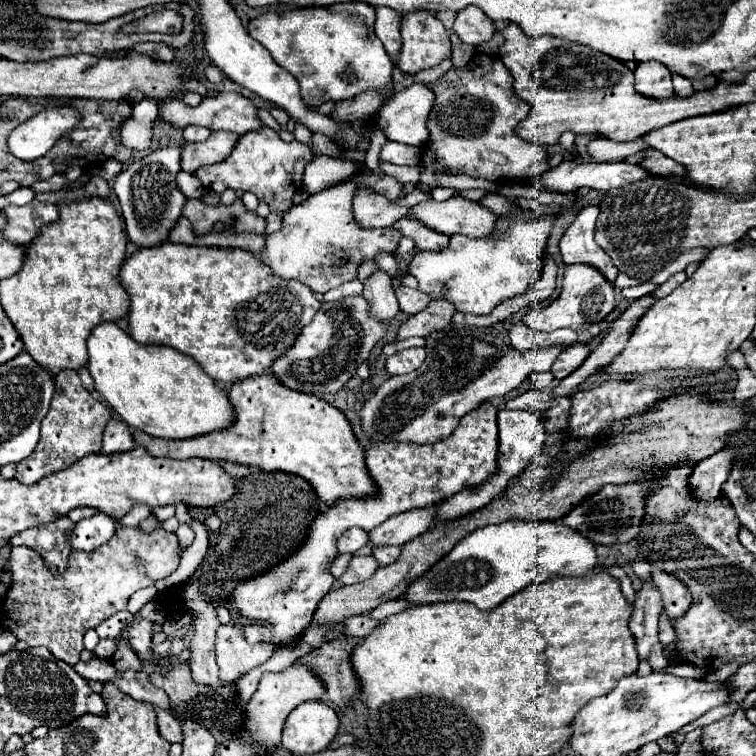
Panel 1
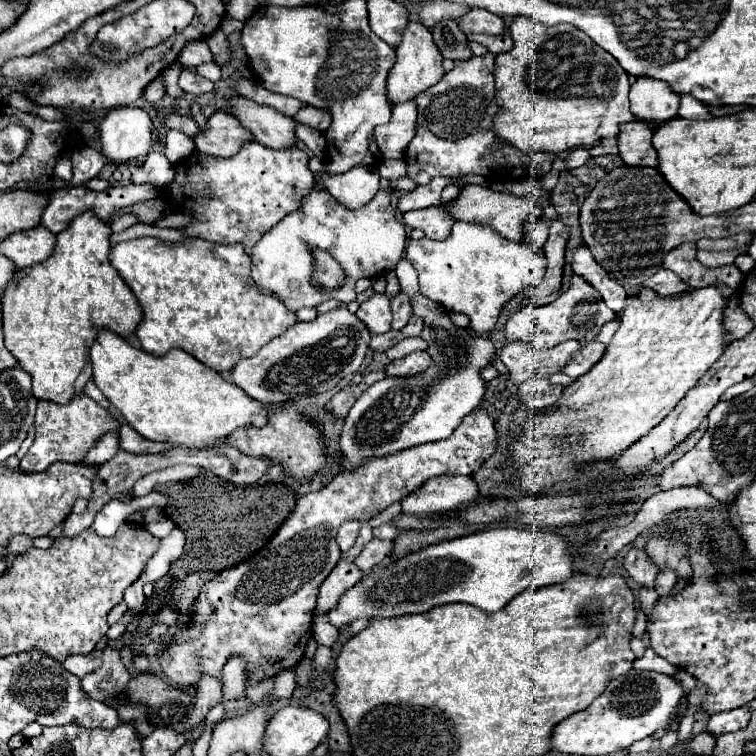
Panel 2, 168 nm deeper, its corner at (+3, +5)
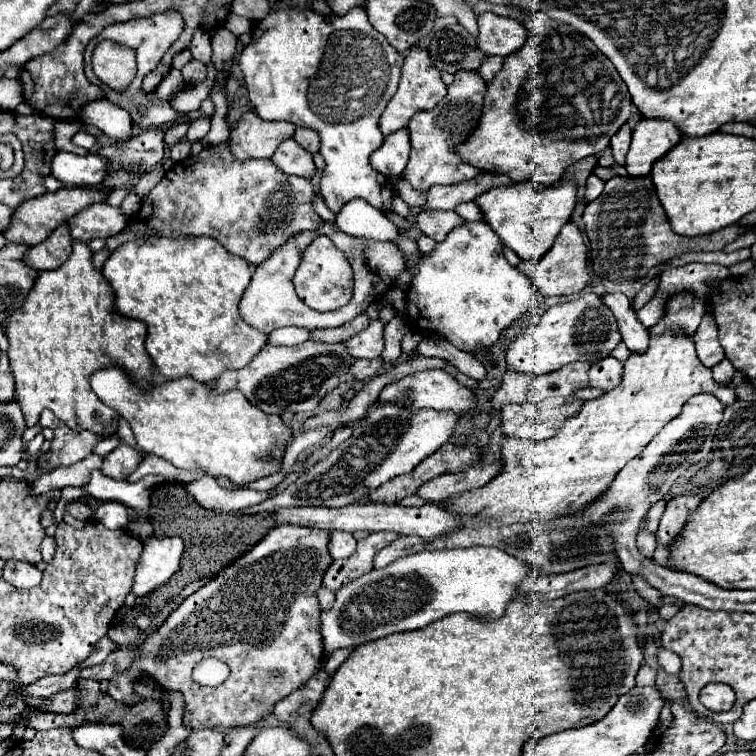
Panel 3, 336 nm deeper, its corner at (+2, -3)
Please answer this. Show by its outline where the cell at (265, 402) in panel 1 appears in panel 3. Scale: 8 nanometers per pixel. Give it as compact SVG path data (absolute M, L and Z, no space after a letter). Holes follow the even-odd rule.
M121 442L111 454L107 454L103 458L101 474L109 476L109 478L125 480L139 466L139 458L141 458L141 454L135 448Z

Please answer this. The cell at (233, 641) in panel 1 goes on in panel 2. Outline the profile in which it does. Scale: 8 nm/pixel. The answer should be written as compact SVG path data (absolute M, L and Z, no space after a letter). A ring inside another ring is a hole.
M232 656L228 658L228 662L224 664L222 668L222 684L224 684L224 696L220 702L224 700L236 700L236 698L242 698L244 696L244 682L246 682L246 662L244 658L238 658L238 656Z

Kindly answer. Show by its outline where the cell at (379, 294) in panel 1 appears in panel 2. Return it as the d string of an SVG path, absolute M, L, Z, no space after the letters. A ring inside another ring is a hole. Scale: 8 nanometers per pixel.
M374 292L368 300L364 300L356 312L356 316L368 326L372 334L382 334L390 330L392 324L392 310L390 310L390 298L382 292Z

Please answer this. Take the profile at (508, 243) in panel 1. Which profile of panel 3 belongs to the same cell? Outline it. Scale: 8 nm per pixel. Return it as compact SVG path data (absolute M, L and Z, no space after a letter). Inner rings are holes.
M465 222L431 254L419 258L417 274L407 292L405 318L411 330L437 332L455 348L473 352L481 344L495 344L505 328L539 304L543 304L541 292L505 260L497 234L485 222Z

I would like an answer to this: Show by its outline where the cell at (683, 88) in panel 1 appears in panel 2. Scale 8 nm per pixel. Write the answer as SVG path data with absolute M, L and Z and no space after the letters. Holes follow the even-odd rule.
M680 94L680 110L678 110L678 114L684 116L684 118L692 118L692 120L712 118L710 112L690 94Z

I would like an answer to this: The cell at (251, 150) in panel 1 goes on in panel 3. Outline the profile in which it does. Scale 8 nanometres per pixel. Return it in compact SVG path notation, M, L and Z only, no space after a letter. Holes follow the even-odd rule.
M219 144L219 146L207 146L207 148L201 150L201 154L189 156L189 158L185 158L185 160L173 164L173 168L167 170L167 174L163 176L163 180L149 192L149 196L145 198L145 202L141 202L141 208L139 208L137 216L135 216L135 218L129 218L127 225L119 234L107 238L105 248L107 248L107 250L115 250L115 248L119 248L119 246L125 244L125 242L135 240L140 232L148 235L160 235L159 237L168 237L170 234L183 234L183 236L191 236L191 234L193 234L193 236L209 236L209 238L215 238L227 252L231 252L231 254L235 254L235 256L241 256L249 266L259 266L261 262L265 262L265 260L273 254L275 248L283 246L291 236L295 236L295 234L299 234L299 232L303 232L303 230L317 230L317 228L323 224L323 220L319 218L319 214L317 214L315 208L313 208L313 194L315 194L315 192L313 192L313 186L311 186L311 182L309 182L307 178L287 176L287 174L283 174L271 160L243 160L243 162L241 162L241 160L233 158L229 146L223 146L223 144Z

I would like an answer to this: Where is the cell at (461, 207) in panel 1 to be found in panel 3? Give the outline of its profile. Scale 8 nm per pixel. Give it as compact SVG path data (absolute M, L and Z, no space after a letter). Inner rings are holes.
M567 176L549 186L533 180L523 180L487 190L475 202L483 210L485 222L493 228L493 232L501 238L505 246L509 246L521 260L539 262L553 246L559 230L563 228L563 224L569 222L575 210L577 184L573 178Z

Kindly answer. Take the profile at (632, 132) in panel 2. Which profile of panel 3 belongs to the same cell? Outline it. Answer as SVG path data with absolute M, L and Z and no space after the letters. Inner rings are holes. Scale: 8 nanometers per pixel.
M629 124L621 126L621 130L617 130L617 134L611 138L611 152L613 152L613 158L617 164L623 166L625 162L625 154L629 150L629 144L631 144L631 128Z

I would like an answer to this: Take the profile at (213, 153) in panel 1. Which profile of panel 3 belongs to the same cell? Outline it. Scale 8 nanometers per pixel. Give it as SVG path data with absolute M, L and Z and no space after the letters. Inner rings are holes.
M247 112L231 130L229 146L237 160L271 158L281 140L295 134L295 128L291 122L265 122L255 112Z

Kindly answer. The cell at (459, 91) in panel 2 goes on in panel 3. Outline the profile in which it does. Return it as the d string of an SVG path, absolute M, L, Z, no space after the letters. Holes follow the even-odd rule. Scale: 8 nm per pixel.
M461 70L455 74L455 80L451 86L447 86L447 96L427 112L417 112L409 120L409 138L411 138L411 156L409 164L405 166L403 178L409 180L409 184L417 190L429 190L435 184L459 184L463 180L471 180L481 170L461 162L453 154L453 146L467 140L467 136L475 130L479 124L481 112L483 112L483 96L487 92L487 84L477 72Z

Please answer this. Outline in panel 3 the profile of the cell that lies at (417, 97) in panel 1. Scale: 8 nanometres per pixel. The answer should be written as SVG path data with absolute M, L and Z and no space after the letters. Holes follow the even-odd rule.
M403 128L395 134L389 134L379 150L371 154L371 166L383 174L399 178L407 166L409 160L409 132Z

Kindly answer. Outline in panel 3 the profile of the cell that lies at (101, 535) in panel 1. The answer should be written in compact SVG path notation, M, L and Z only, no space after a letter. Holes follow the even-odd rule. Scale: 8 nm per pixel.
M103 502L97 508L95 518L111 530L125 530L129 524L129 510L119 502Z

